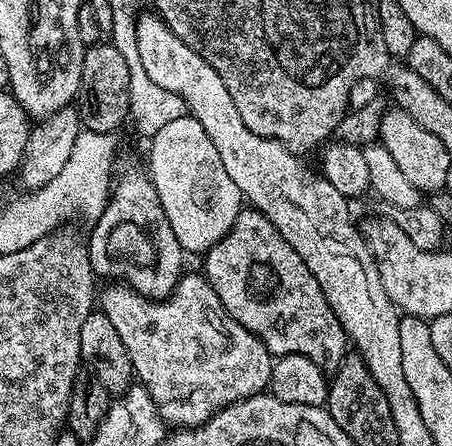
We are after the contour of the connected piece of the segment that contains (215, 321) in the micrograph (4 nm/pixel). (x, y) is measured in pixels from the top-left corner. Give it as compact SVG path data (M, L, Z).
M184 272L173 292L161 301L151 301L143 297L130 285L111 283L107 290L97 297L98 308L113 323L117 335L121 335L121 343L125 343L125 351L129 351L131 368L138 384L149 391L161 419L168 426L180 429L195 429L203 425L217 411L227 405L246 397L255 397L264 392L271 384L271 367L273 358L270 351L237 319L233 319L225 311L221 299L217 299L217 291L202 272Z

